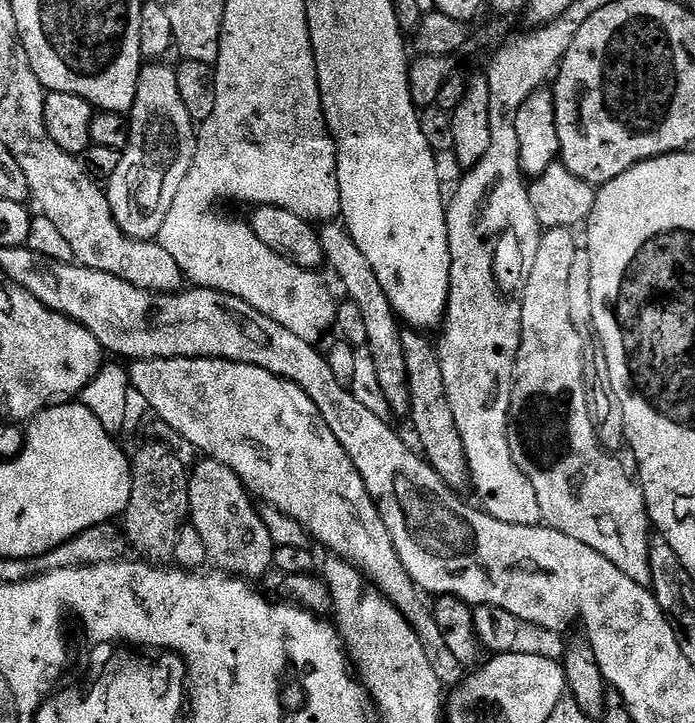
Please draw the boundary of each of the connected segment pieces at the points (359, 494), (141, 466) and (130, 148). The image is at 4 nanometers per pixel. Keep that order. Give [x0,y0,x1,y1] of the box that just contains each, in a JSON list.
[[126,360,465,690],[122,442,189,566],[106,62,197,240]]

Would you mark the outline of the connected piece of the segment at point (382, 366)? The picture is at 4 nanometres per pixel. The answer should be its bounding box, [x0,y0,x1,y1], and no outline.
[319,222,411,417]

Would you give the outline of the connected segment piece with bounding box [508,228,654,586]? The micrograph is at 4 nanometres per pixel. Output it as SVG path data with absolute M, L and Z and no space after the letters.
M549 228L541 235L538 242L538 254L534 254L534 266L530 266L530 274L525 279L522 295L518 300L520 306L520 349L514 370L512 405L508 411L510 454L514 458L518 470L522 470L522 474L526 474L530 486L534 486L534 495L538 498L540 518L547 527L557 528L562 534L575 538L578 542L586 542L586 546L590 546L590 550L598 550L598 554L602 554L602 558L610 558L610 562L614 562L614 566L618 566L618 570L622 570L622 574L626 574L626 578L634 578L634 582L648 586L652 583L650 546L652 545L654 528L648 519L648 507L644 501L644 494L640 491L639 483L633 477L631 480L627 470L612 457L615 455L601 447L594 434L594 424L590 422L588 391L584 381L584 346L586 340L585 337L578 334L574 321L570 318L570 306L566 291L566 282L570 279L570 269L574 263L574 254L578 247L578 241L572 235L573 233L567 228Z

